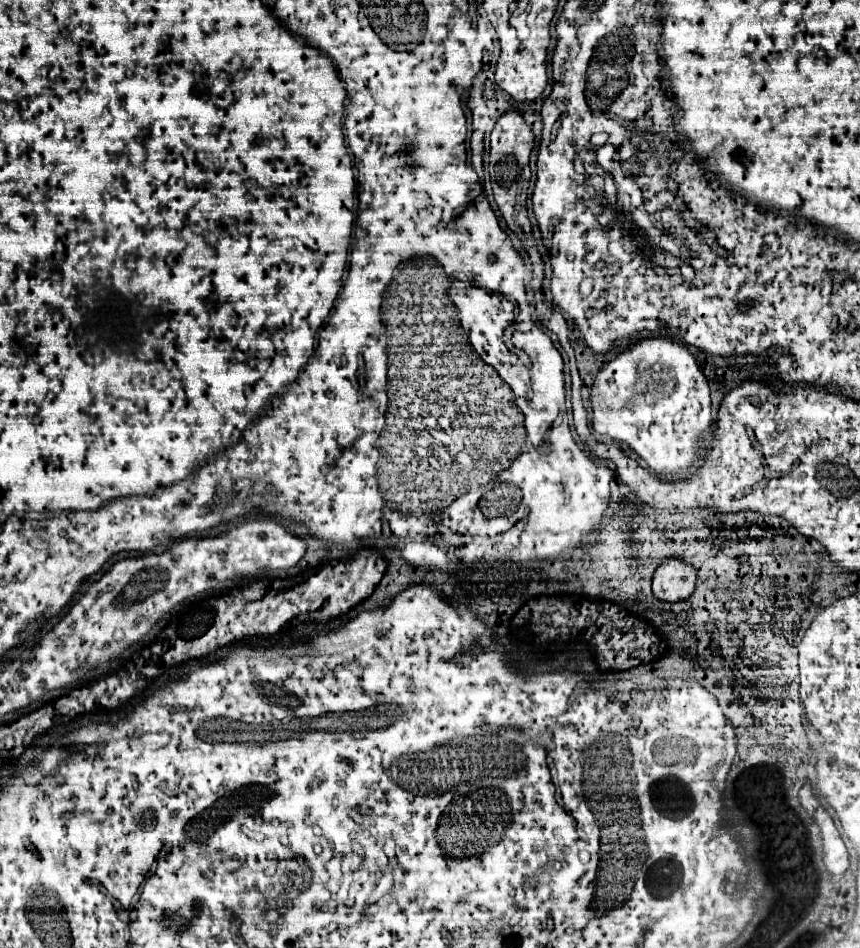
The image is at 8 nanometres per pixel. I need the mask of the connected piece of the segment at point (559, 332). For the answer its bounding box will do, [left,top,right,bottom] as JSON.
[545,313,573,351]

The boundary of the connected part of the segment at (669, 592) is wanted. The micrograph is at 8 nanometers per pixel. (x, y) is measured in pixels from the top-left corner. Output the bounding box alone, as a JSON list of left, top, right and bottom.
[653,559,695,603]

